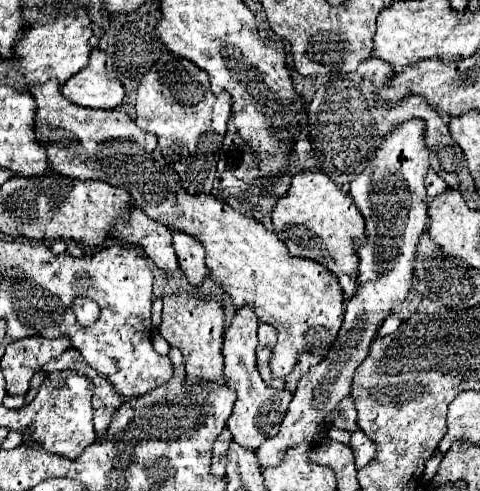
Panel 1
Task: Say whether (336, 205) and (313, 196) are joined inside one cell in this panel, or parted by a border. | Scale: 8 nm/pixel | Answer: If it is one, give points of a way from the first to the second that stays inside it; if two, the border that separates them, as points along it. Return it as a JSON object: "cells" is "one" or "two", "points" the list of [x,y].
{"cells":"one","points":[[322,210]]}

